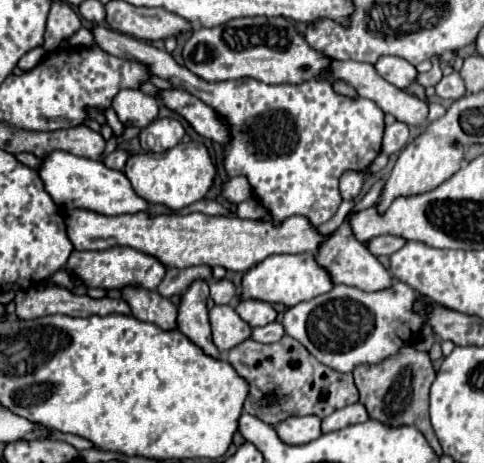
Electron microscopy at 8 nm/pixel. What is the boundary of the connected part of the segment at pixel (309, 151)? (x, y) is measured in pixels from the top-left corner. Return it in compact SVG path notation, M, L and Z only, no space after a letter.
M92 26L96 44L118 58L128 58L132 62L144 62L154 76L160 76L212 106L216 114L226 122L230 130L230 142L222 148L224 170L230 178L246 176L260 206L264 206L272 214L272 222L278 226L290 216L306 216L310 226L320 226L328 222L338 206L340 206L340 190L338 180L348 170L364 172L374 158L382 150L382 134L384 134L384 112L376 102L366 98L346 98L332 90L332 86L324 80L304 80L300 84L264 84L254 78L238 78L232 82L206 82L194 76L188 68L178 64L168 52L154 48L148 42L136 40L132 36L114 32L104 26Z

